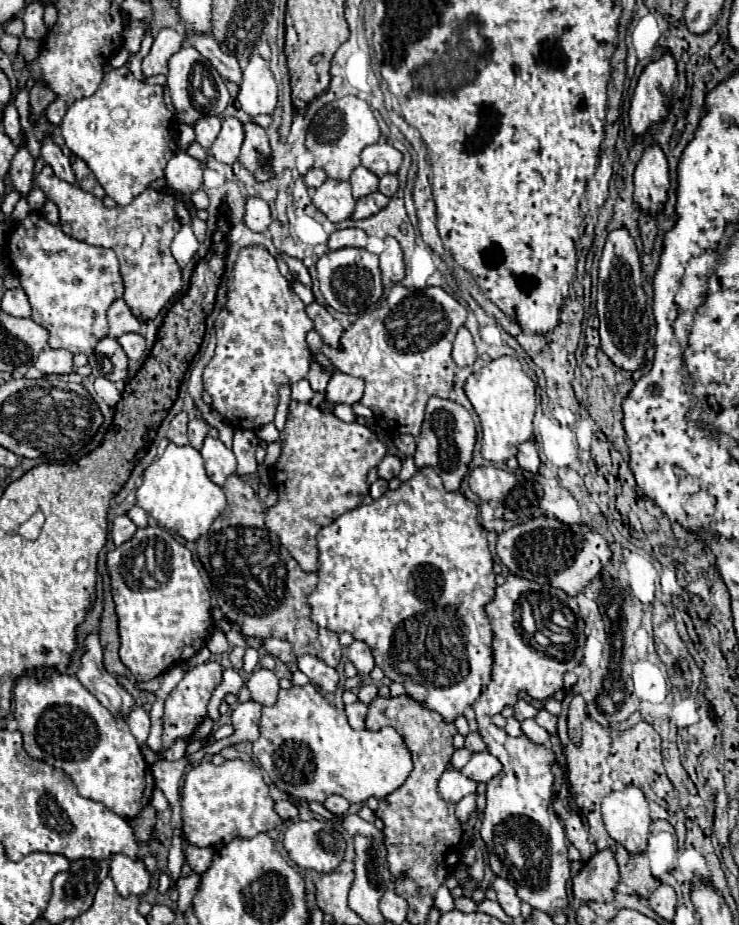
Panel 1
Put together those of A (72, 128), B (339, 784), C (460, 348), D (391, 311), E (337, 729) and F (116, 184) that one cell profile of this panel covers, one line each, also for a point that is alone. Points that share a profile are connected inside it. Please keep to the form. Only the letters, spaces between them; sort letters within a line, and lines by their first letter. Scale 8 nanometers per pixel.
A F
B E
C
D

